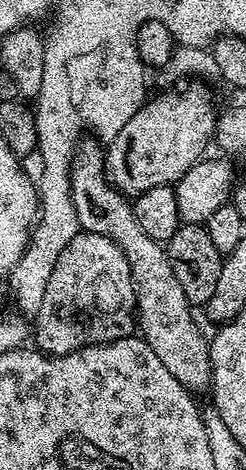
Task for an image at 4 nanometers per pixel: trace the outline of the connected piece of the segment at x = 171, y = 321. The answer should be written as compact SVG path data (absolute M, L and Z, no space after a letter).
M84 144L75 154L75 162L71 165L71 194L73 207L77 210L80 230L84 233L96 233L113 239L125 257L129 259L129 267L135 284L135 307L137 310L137 329L149 347L153 347L153 355L165 363L169 375L177 379L177 383L184 385L188 391L195 389L206 390L211 384L211 346L208 334L199 330L195 322L193 306L189 299L185 299L185 291L181 291L181 283L177 283L177 275L173 275L173 267L167 258L167 250L160 242L153 240L141 227L135 218L135 206L126 193L121 193L109 183L105 168L105 157L100 146Z

